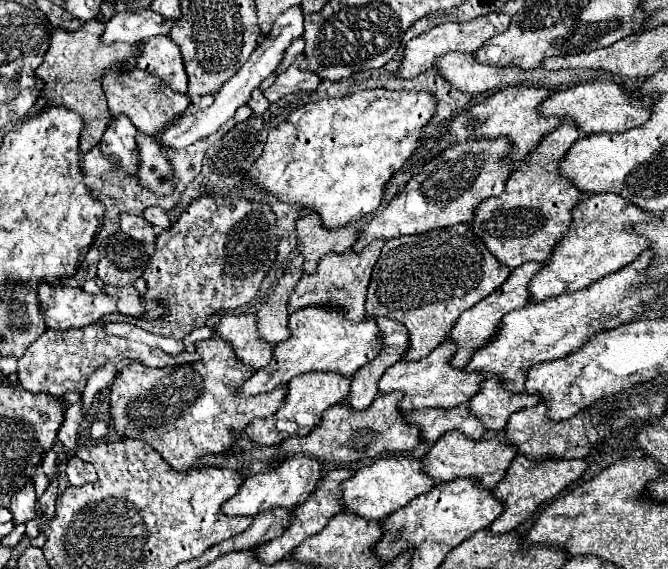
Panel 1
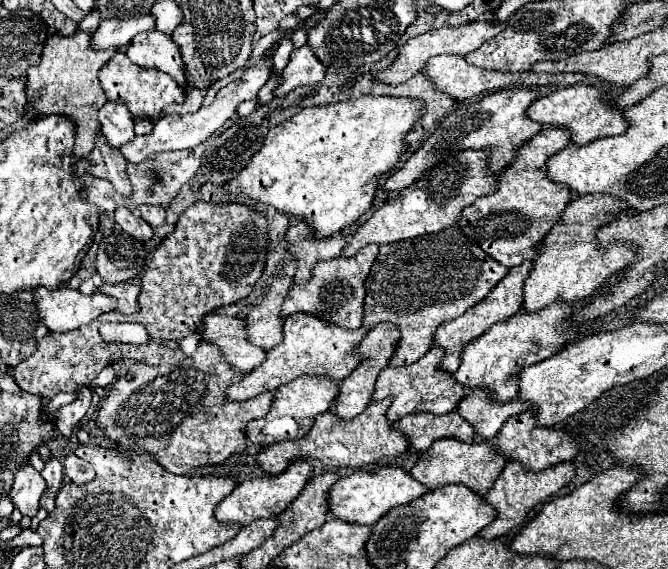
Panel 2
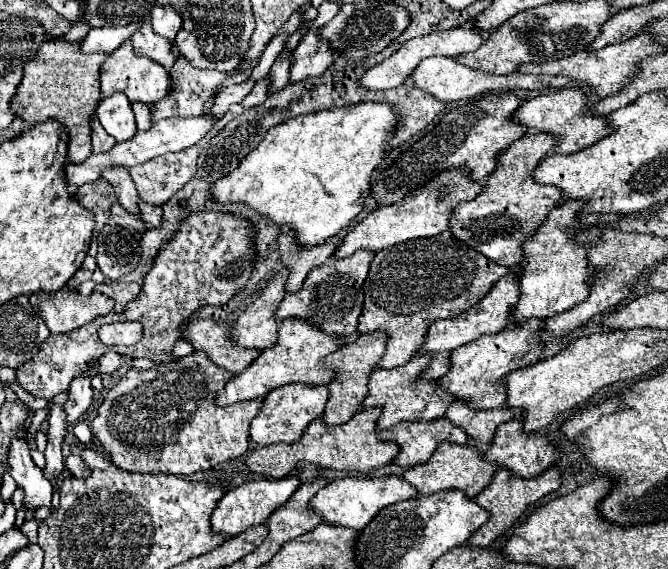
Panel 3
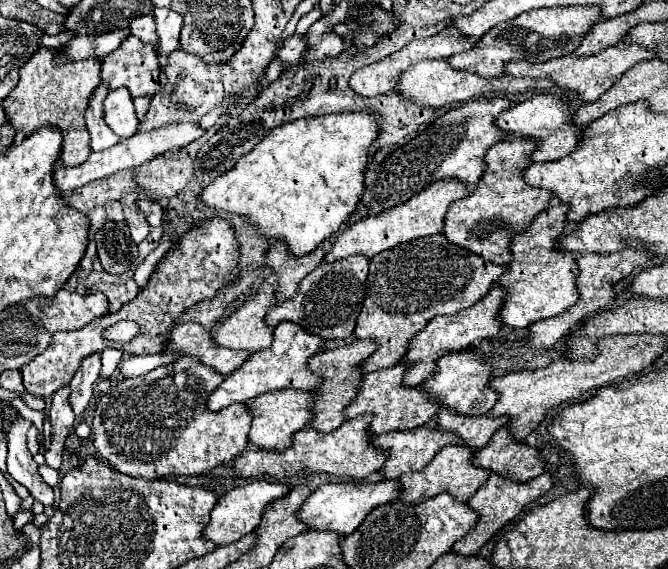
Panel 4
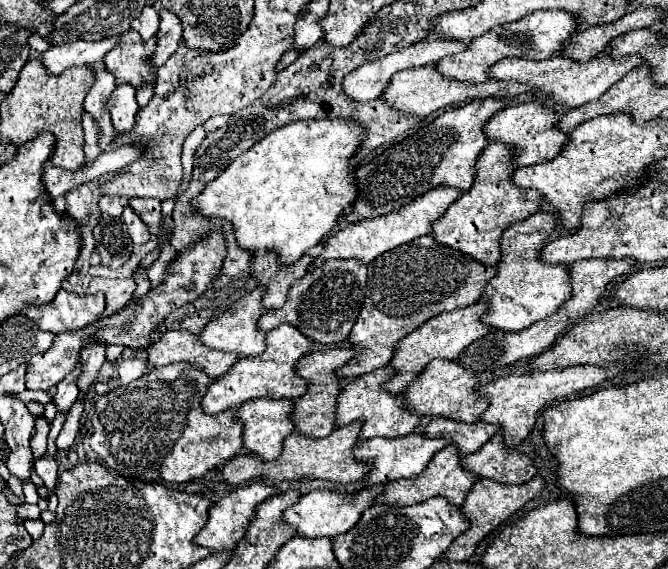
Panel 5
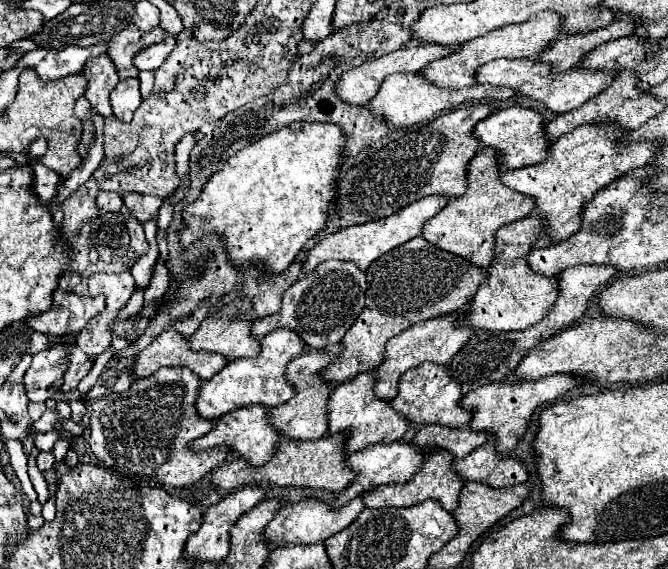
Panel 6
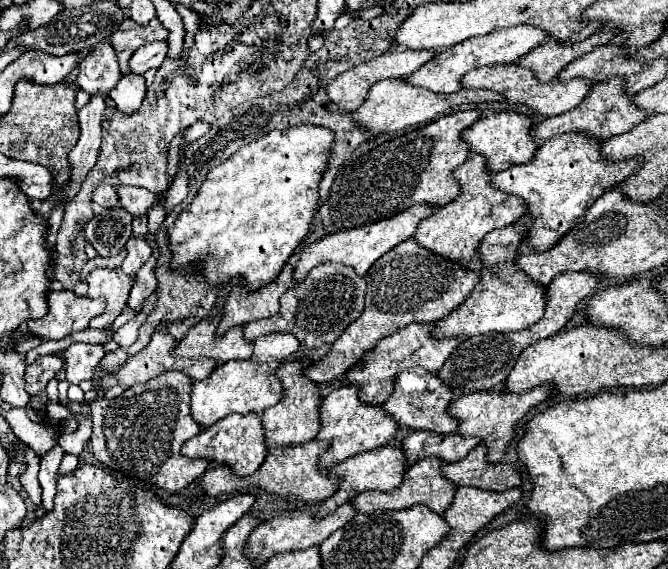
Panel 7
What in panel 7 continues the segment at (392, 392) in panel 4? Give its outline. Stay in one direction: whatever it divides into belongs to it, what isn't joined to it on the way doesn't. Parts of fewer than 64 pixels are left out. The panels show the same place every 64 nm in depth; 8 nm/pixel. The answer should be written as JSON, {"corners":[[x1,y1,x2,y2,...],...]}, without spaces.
{"corners":[[356,384,332,390,320,406,320,416,322,416,322,430,318,432,316,438,330,440,330,448,320,458,322,468,330,468,350,456,384,446,398,432,396,422,392,420,392,416,388,416,388,412,384,412,384,408,380,408,378,404,360,404]]}

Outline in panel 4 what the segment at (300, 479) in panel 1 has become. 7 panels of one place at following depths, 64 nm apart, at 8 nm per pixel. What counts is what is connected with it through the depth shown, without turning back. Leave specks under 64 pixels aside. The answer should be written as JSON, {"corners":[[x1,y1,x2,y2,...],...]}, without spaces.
{"corners":[[254,480,250,484,242,484,230,492,226,492,224,496,218,498,212,514,210,514,210,524,204,530,204,536,208,540,216,540,216,546,224,546,224,544,232,544,234,540,240,540,240,536,252,532,258,528,264,510,274,502,280,500,288,494,290,486,288,484,280,484,280,482,266,482,266,480]]}

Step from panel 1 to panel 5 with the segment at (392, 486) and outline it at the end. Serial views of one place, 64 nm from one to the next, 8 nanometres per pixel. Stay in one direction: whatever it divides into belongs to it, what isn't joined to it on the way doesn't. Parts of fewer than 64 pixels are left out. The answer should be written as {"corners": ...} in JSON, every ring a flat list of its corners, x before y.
{"corners":[[366,486,354,492,334,492,334,490,312,490,302,496,294,506,284,512,284,522,294,526,300,536,338,536,348,532,362,516,366,508,370,508,376,498,384,494,384,486]]}

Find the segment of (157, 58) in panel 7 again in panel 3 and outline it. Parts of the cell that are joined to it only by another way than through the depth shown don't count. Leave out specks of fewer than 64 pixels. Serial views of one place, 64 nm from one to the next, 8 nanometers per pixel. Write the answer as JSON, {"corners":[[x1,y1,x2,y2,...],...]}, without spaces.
{"corners":[[156,4,152,8,150,16,152,16,152,28,160,36,168,38,170,42,174,40,176,32,182,28,182,18,180,18,180,14,172,6,160,6,160,4]]}

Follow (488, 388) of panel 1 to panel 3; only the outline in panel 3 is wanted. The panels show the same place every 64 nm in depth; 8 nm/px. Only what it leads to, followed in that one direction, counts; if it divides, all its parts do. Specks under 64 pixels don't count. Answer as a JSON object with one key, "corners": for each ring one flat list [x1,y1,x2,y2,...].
{"corners":[[456,400,456,404,452,404,446,412,446,418,458,426,462,426,470,438,474,438,476,442,482,444,490,444,494,438,496,428,502,422,508,422,512,418,516,418,516,412,512,412,512,408,494,408,488,412,476,412,474,408,470,408,468,404,460,404,460,400]]}

